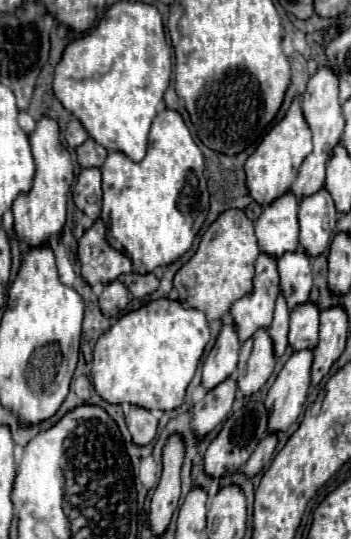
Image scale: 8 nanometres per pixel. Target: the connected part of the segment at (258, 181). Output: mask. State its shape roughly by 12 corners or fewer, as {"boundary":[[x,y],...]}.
{"boundary":[[300,100],[246,160],[246,188],[268,206],[312,152]]}

